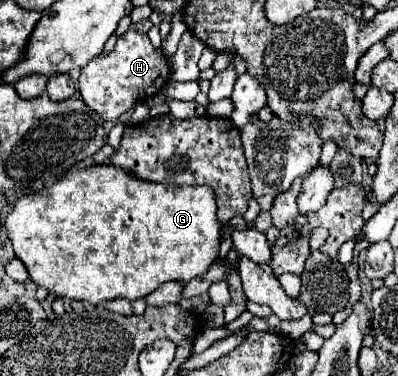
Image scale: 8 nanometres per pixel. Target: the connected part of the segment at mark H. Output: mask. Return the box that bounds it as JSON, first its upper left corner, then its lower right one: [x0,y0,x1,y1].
[78,30,170,120]

